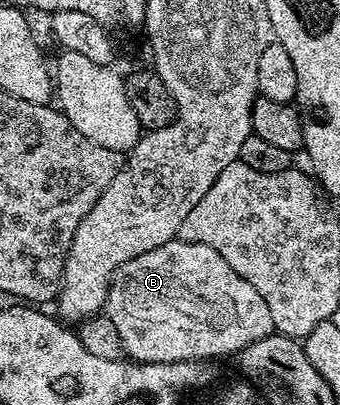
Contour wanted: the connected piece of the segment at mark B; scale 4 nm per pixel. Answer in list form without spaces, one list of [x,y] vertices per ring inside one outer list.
[[[178,240],[161,244],[149,252],[141,252],[141,256],[129,260],[125,264],[121,264],[121,268],[117,268],[117,272],[111,278],[111,287],[107,293],[105,316],[109,320],[113,320],[113,328],[117,328],[117,336],[121,336],[124,355],[136,362],[162,362],[166,364],[169,362],[216,360],[215,358],[221,357],[222,354],[235,356],[249,344],[269,336],[275,330],[275,321],[273,316],[269,316],[269,307],[265,305],[265,300],[261,300],[261,292],[257,292],[257,288],[253,288],[253,284],[249,284],[249,280],[245,280],[245,276],[237,276],[237,272],[233,272],[233,268],[229,268],[229,264],[225,264],[225,256],[221,256],[221,252],[209,248],[209,244],[193,244]]]

